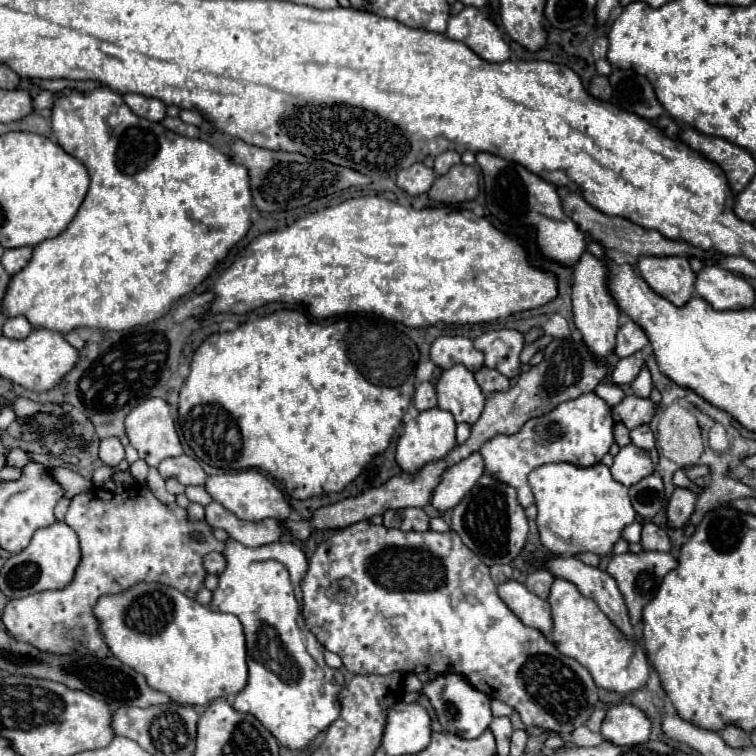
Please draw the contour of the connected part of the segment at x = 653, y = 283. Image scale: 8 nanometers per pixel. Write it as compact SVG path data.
M640 257L642 279L674 305L684 305L694 295L694 271L686 257Z

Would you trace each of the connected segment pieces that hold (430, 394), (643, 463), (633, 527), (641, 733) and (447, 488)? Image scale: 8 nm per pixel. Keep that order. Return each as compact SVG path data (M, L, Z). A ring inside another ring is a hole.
M424 381L416 387L416 395L414 395L414 405L418 411L424 411L424 409L430 409L436 405L436 391L434 391L434 385L430 381Z
M630 443L622 447L620 453L614 457L614 465L610 467L610 471L618 483L630 487L640 479L644 479L646 475L650 475L654 471L654 463L648 451Z
M638 521L626 525L624 531L622 531L622 539L628 541L628 543L638 543L640 541L640 529L642 529L642 525Z
M622 703L618 707L610 707L600 735L604 741L610 741L620 747L640 745L648 741L650 735L650 719L632 703Z
M472 453L462 459L442 475L442 483L432 493L432 505L438 511L454 509L462 497L476 485L484 473L484 463L480 453Z

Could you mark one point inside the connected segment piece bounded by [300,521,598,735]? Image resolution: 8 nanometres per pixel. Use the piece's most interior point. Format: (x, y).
(384, 600)

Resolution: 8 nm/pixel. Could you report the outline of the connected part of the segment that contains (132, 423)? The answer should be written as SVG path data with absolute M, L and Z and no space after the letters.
M160 397L148 399L140 403L134 411L130 411L130 415L126 417L126 435L130 439L130 445L140 453L140 459L144 459L152 467L158 467L160 461L168 457L176 457L184 453L174 421L170 417L170 405Z

